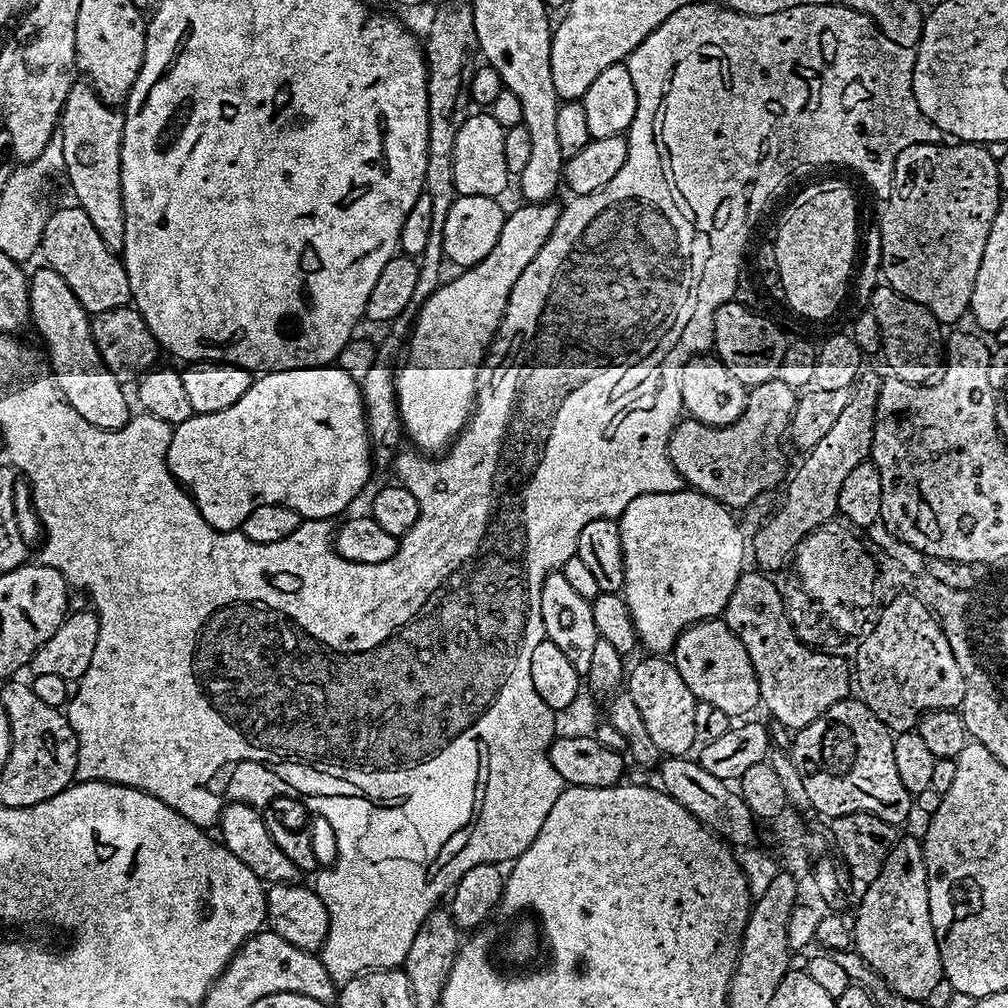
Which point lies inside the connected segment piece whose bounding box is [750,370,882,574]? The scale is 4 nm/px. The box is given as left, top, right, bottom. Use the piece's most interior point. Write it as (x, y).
(811, 499)

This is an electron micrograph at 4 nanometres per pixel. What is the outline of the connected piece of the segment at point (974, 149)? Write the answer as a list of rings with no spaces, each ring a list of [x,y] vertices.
[[[948,143],[952,144],[908,144],[906,150],[898,154],[894,161],[892,193],[878,219],[883,279],[898,294],[930,310],[944,326],[962,319],[972,307],[974,286],[1002,199],[997,157],[992,157],[983,144]]]

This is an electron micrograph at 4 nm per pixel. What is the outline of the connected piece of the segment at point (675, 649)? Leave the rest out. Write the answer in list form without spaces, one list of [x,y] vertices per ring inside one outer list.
[[[723,619],[703,620],[684,628],[672,645],[670,659],[678,674],[682,674],[682,682],[686,682],[701,704],[709,704],[730,718],[736,718],[761,703],[760,687],[746,646],[742,646]]]

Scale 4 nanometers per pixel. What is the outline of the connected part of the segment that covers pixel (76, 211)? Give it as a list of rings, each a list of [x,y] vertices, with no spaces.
[[[79,206],[72,208],[60,208],[49,215],[48,221],[44,223],[44,238],[42,241],[42,256],[46,259],[47,267],[53,268],[66,280],[70,290],[74,292],[78,302],[89,314],[98,312],[109,312],[115,308],[125,307],[131,301],[132,291],[130,290],[130,278],[124,269],[123,259],[117,253],[106,246],[102,240],[102,234],[94,228],[94,222],[90,222],[90,217],[83,212]]]

